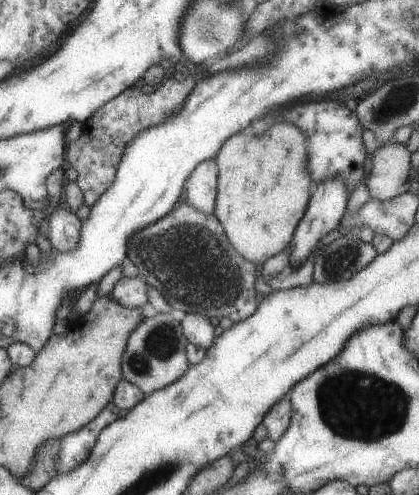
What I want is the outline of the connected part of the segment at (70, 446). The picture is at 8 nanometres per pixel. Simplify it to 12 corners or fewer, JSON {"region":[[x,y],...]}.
{"region":[[111,401],[83,428],[60,438],[58,474],[83,464],[120,408]]}

